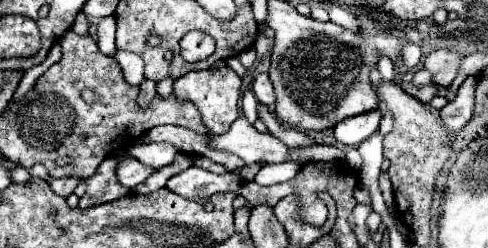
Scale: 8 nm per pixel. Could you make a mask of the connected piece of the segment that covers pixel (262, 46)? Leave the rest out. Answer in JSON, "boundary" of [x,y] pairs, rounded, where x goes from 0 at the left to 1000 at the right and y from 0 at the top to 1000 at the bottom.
{"boundary":[[[543,93],[531,97],[531,133],[520,181],[527,206],[527,234],[537,234],[551,206],[557,177],[557,157],[543,149],[541,137],[533,129],[543,105]]]}

